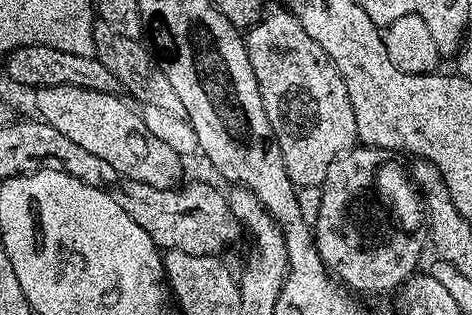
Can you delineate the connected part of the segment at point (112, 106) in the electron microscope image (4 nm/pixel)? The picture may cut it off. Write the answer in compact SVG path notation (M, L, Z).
M77 85L37 87L33 95L35 111L39 114L36 116L42 122L53 125L57 133L81 145L81 149L93 153L93 157L101 157L107 168L116 171L116 176L141 181L141 185L153 185L153 189L180 186L184 178L184 156L176 153L173 145L165 145L165 141L153 137L153 133L145 129L142 114L126 98L119 99L118 94L97 93L97 89L81 89Z

